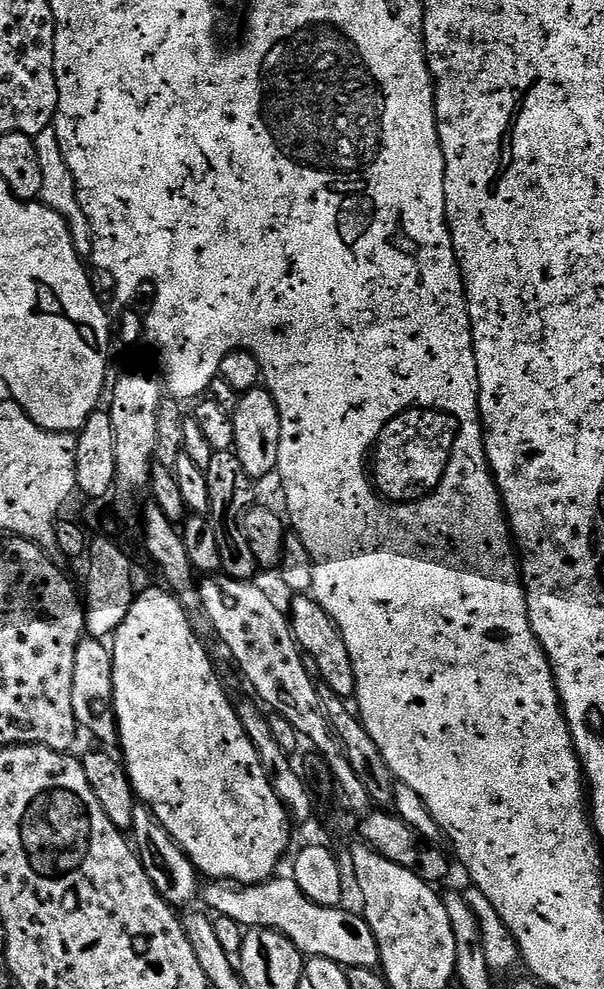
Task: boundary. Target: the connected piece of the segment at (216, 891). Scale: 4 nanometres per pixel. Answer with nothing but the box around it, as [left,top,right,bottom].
[203,878,380,970]

